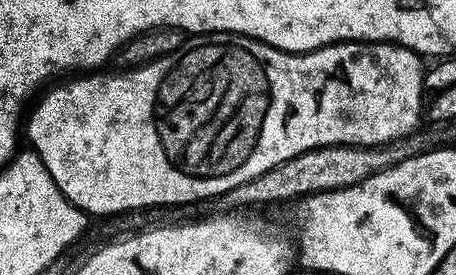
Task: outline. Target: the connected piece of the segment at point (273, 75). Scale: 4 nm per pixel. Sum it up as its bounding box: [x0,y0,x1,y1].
[23,33,423,218]

